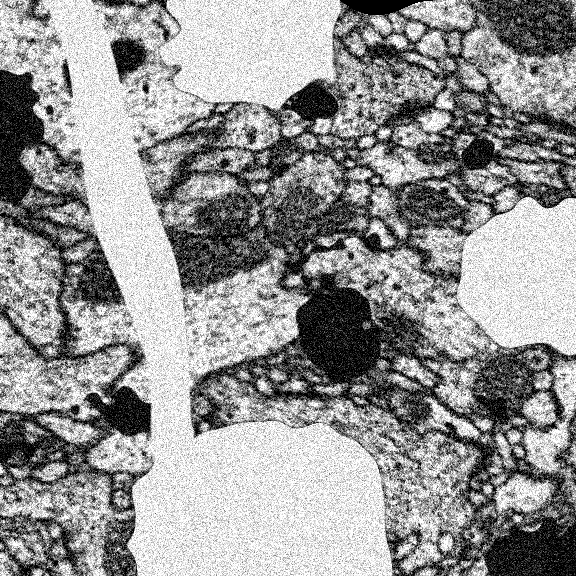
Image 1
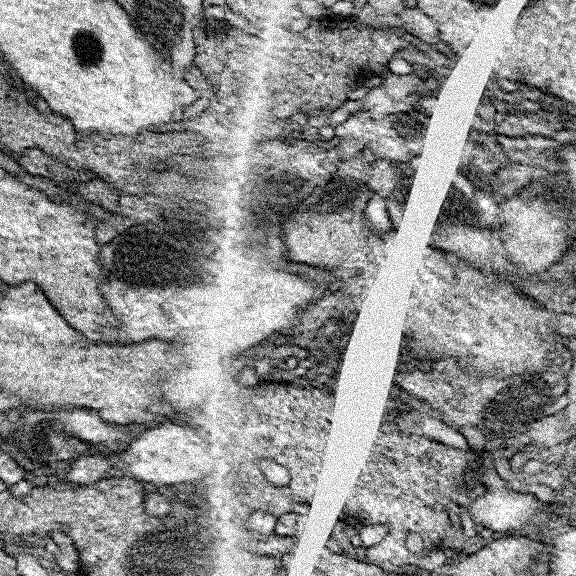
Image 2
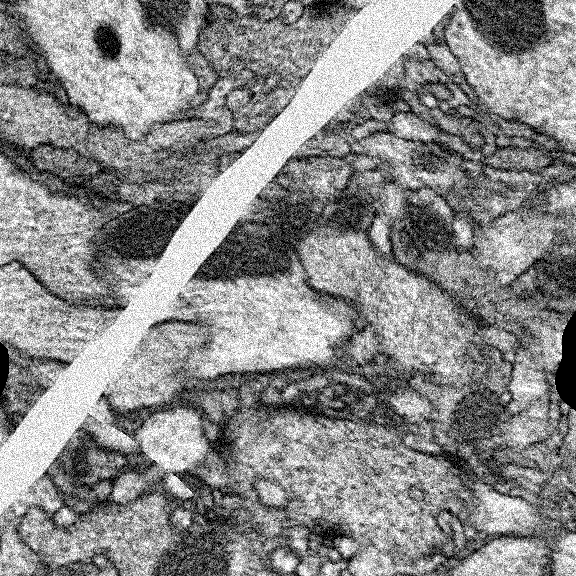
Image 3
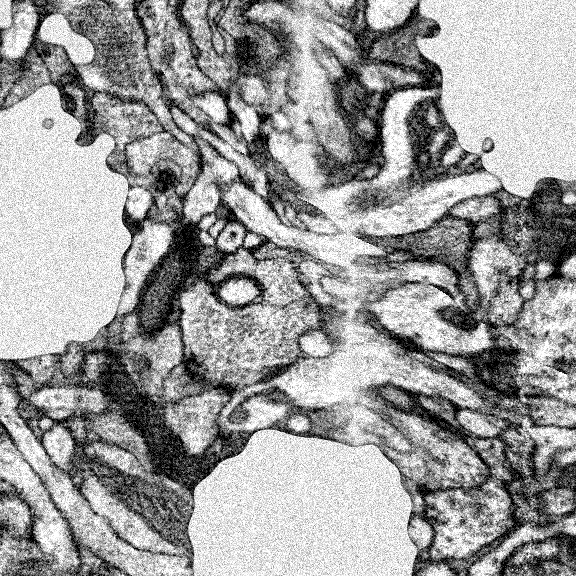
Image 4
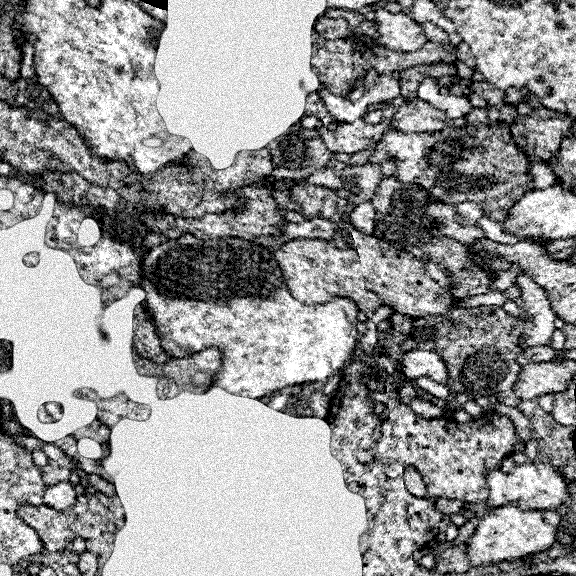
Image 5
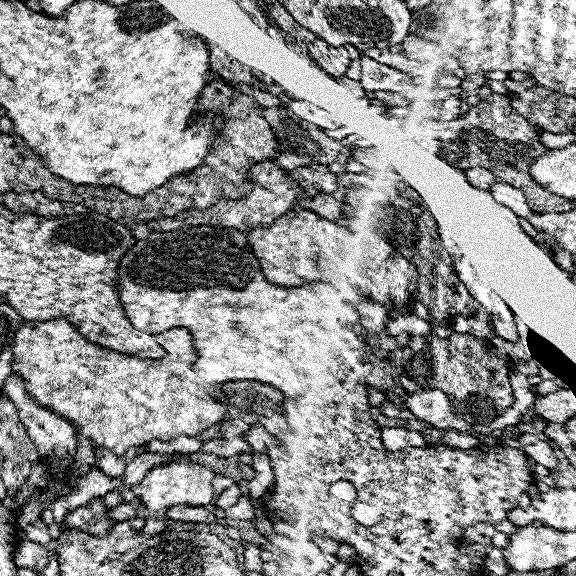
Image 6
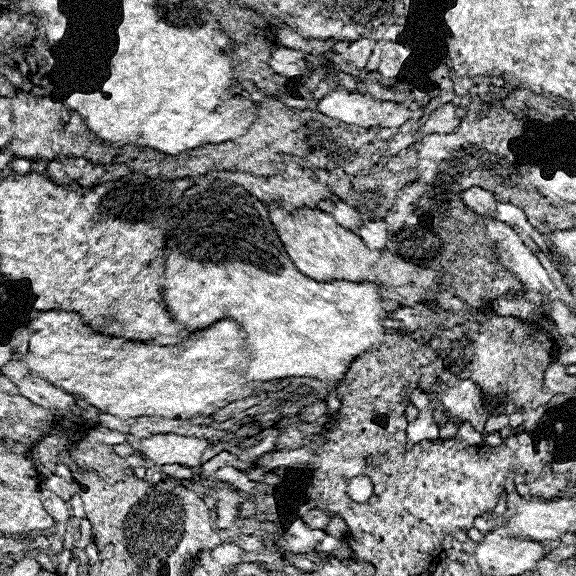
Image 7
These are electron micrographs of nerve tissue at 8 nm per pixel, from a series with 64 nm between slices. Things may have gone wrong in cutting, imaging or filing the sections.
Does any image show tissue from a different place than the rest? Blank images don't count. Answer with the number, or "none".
4

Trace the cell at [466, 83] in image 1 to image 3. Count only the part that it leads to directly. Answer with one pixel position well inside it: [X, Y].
[445, 60]

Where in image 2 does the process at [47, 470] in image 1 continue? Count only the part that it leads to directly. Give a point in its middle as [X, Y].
[90, 470]

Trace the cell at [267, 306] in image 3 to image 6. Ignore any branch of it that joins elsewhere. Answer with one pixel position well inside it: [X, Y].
[193, 281]

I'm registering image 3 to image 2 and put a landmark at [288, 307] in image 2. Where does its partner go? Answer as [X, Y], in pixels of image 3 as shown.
[321, 338]

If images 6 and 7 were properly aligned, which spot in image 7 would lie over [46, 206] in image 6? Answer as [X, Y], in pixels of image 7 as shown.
[89, 174]

